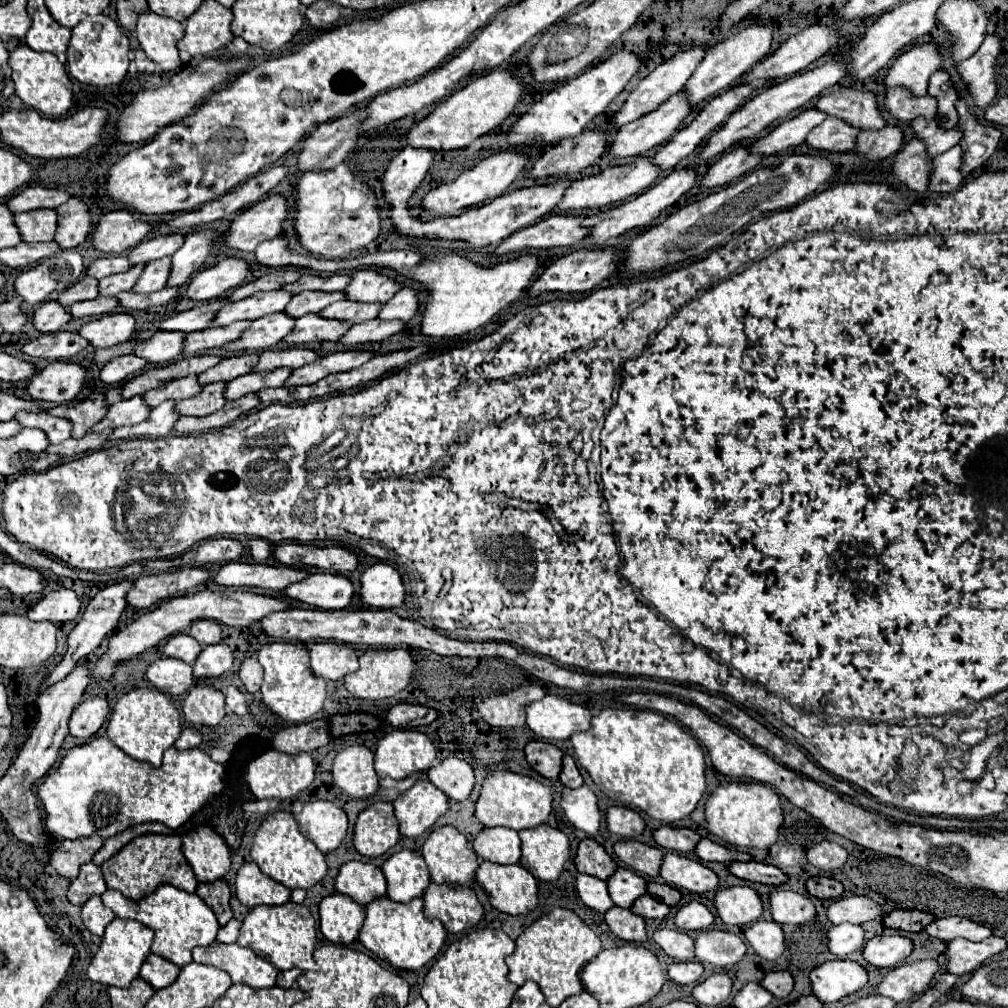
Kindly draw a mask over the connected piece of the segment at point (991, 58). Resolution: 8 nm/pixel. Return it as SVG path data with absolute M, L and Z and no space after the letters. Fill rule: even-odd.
M986 35L978 51L972 57L960 61L958 65L958 71L968 83L978 107L988 107L998 95L1000 73L996 71L996 59L1002 53L1002 49L1004 39L1000 39L998 35Z

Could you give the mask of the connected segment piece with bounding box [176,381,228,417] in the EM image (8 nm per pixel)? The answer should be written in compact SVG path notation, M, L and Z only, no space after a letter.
M210 383L202 389L202 393L190 397L190 399L182 399L176 405L176 411L180 411L180 415L194 415L194 417L204 417L210 413L216 413L220 407L226 405L226 391L228 383Z

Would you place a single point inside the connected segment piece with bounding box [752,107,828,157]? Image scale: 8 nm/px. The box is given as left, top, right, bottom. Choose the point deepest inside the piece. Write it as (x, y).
(790, 133)

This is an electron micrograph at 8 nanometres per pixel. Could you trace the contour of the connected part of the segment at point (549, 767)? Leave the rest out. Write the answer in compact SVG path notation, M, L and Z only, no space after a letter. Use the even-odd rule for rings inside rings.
M532 741L526 745L524 749L526 753L526 761L546 779L550 781L558 781L560 771L562 771L562 759L564 753L552 745L552 743L544 743L544 741Z

